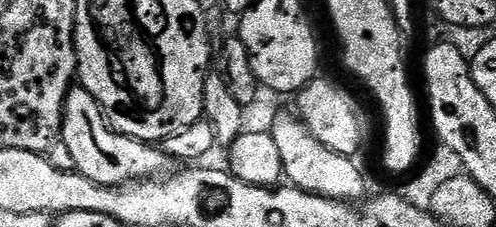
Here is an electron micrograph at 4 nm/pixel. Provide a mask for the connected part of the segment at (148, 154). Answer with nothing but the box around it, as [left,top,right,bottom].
[60,88,171,186]

